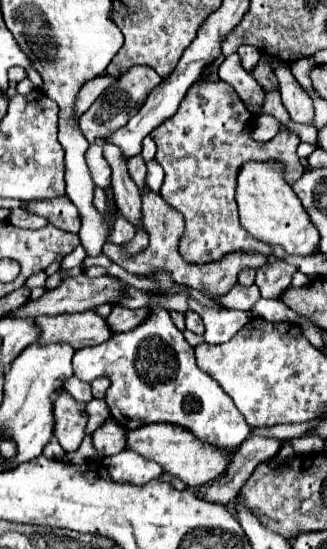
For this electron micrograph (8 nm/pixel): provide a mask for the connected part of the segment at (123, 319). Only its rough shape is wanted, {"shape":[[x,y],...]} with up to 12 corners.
{"shape":[[113,306],[107,316],[111,332],[129,332],[147,316],[147,308]]}

